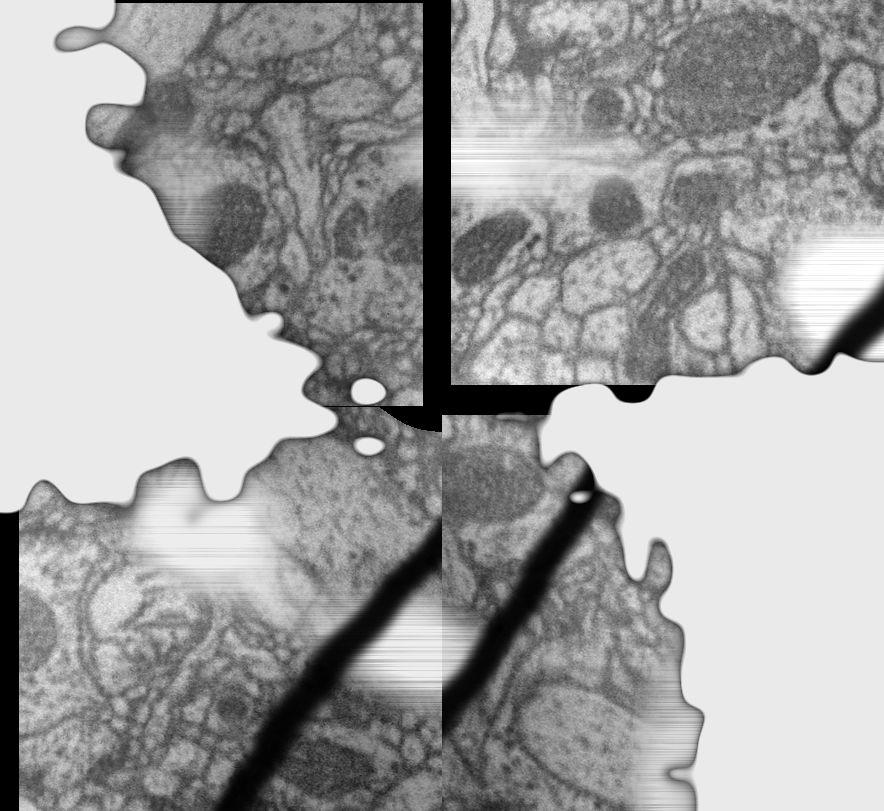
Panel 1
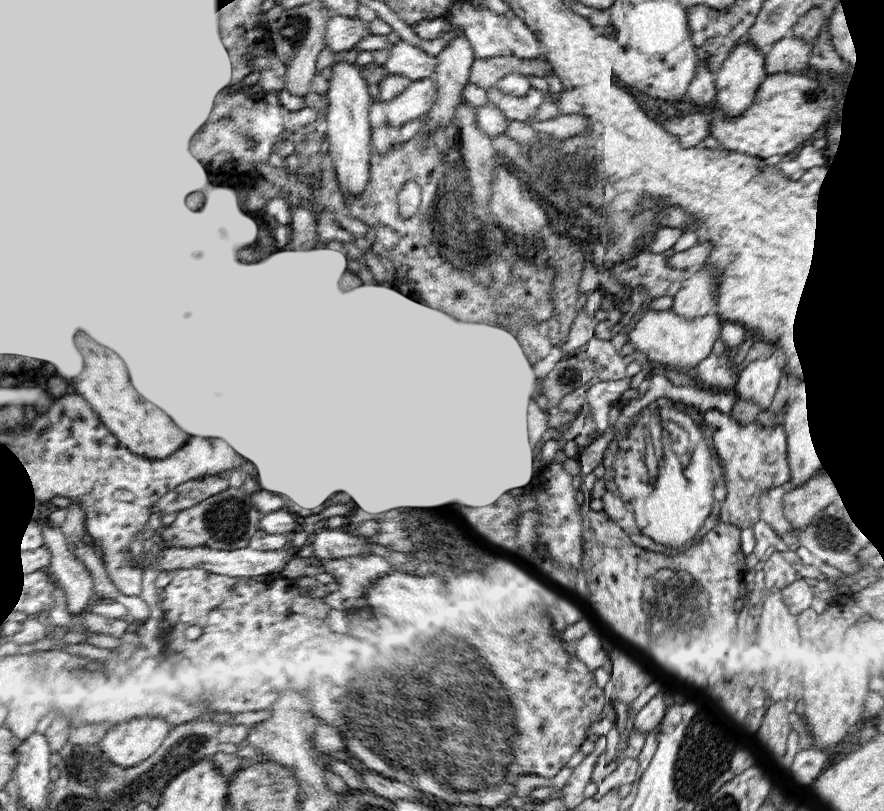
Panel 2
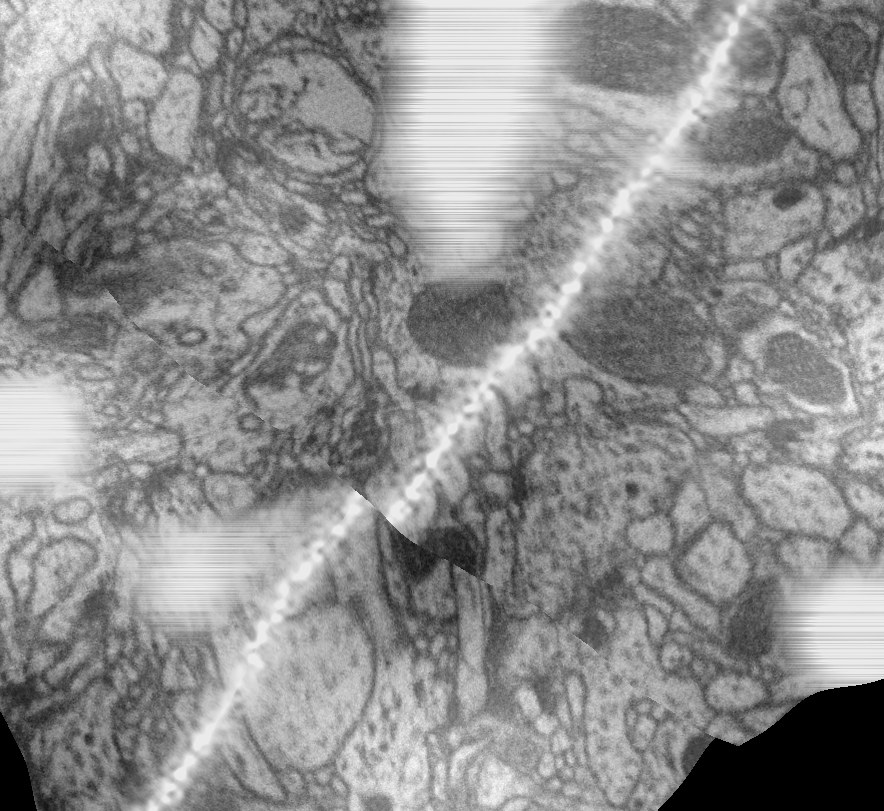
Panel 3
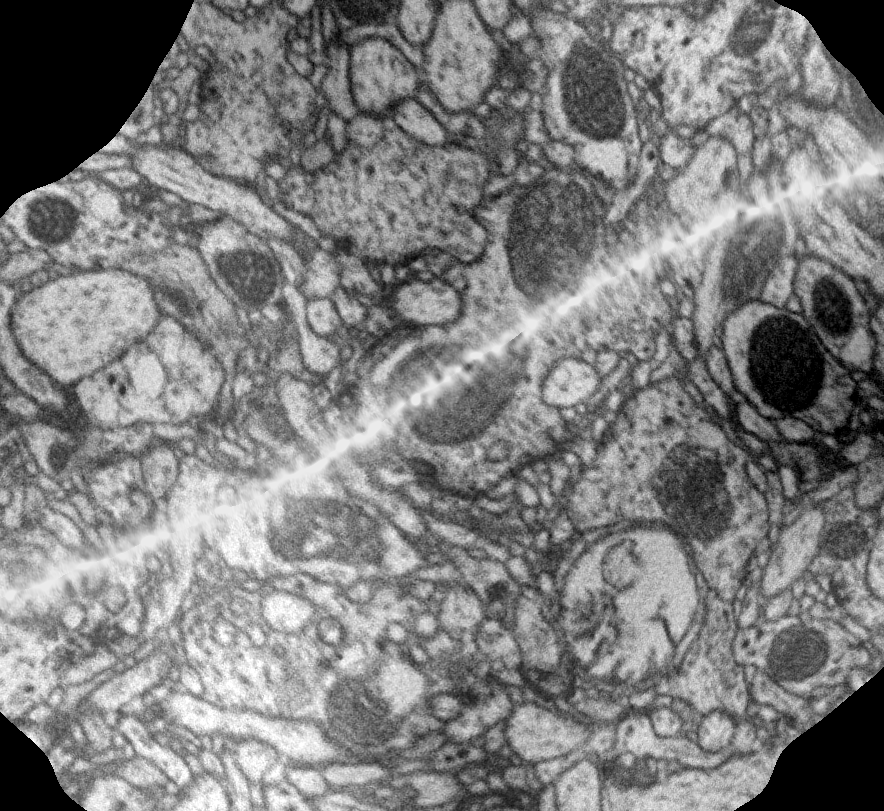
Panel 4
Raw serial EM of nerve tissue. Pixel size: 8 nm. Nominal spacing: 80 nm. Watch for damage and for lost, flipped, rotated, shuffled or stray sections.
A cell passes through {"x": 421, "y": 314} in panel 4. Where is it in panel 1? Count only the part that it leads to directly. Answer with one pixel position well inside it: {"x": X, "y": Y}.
{"x": 853, "y": 93}

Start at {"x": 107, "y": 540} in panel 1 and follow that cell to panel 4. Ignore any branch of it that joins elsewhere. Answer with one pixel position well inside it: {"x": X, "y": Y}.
{"x": 707, "y": 674}

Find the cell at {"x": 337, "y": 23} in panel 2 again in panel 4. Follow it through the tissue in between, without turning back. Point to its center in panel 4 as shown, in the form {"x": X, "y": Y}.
{"x": 174, "y": 766}

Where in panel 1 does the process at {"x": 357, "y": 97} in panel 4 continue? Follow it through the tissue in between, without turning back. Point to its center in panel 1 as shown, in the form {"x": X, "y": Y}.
{"x": 704, "y": 322}

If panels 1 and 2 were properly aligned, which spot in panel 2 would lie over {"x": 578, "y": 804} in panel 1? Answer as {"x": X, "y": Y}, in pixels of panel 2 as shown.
{"x": 91, "y": 428}

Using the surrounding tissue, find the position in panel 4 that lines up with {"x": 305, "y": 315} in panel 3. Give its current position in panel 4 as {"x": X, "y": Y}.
{"x": 381, "y": 552}

